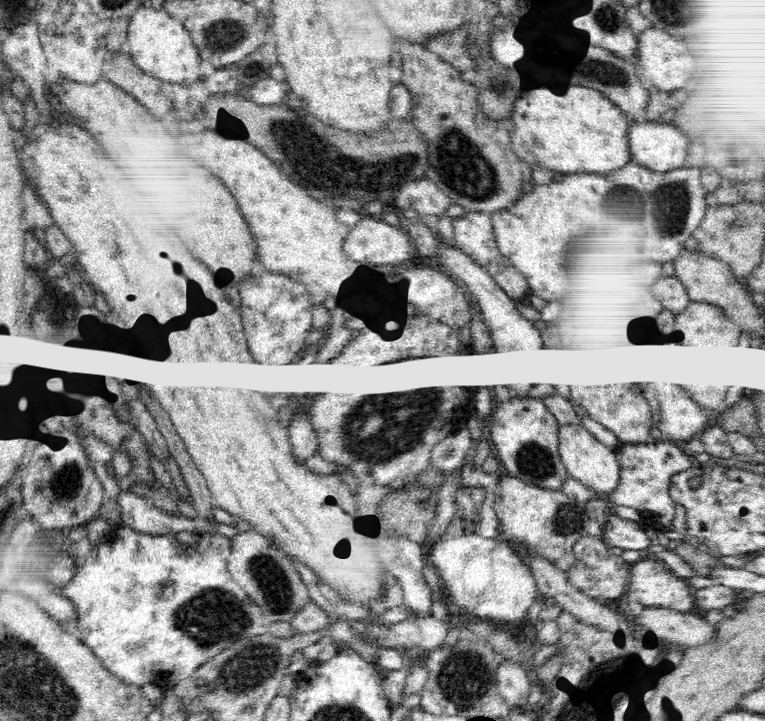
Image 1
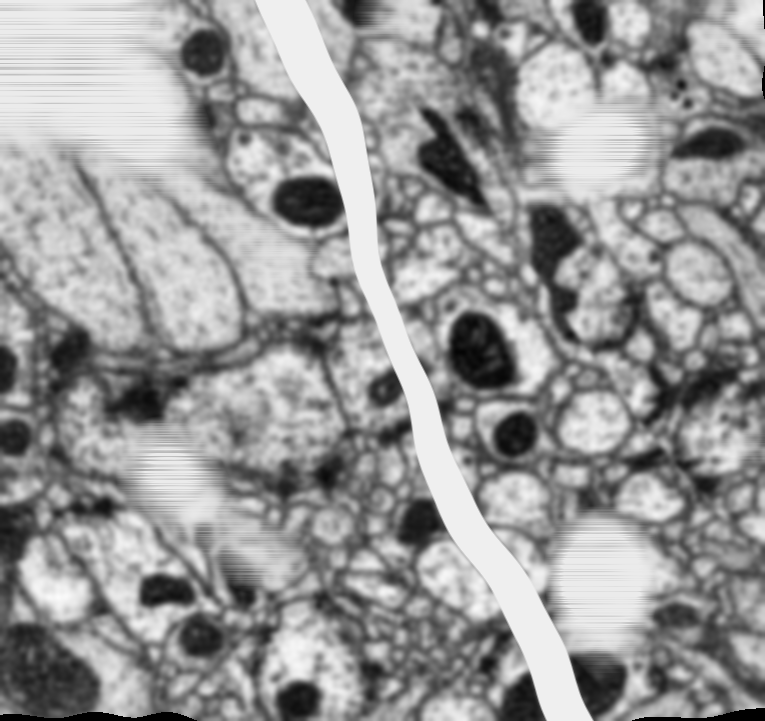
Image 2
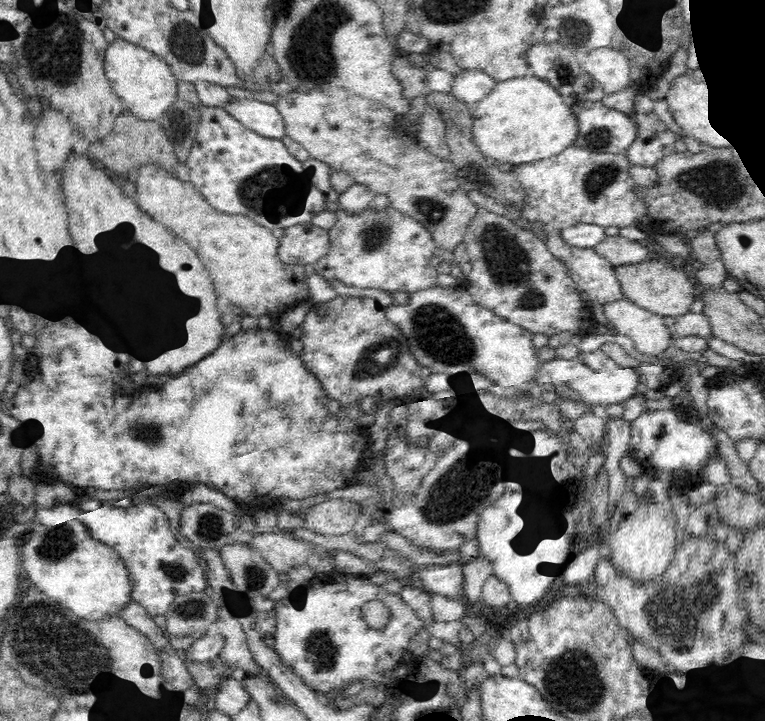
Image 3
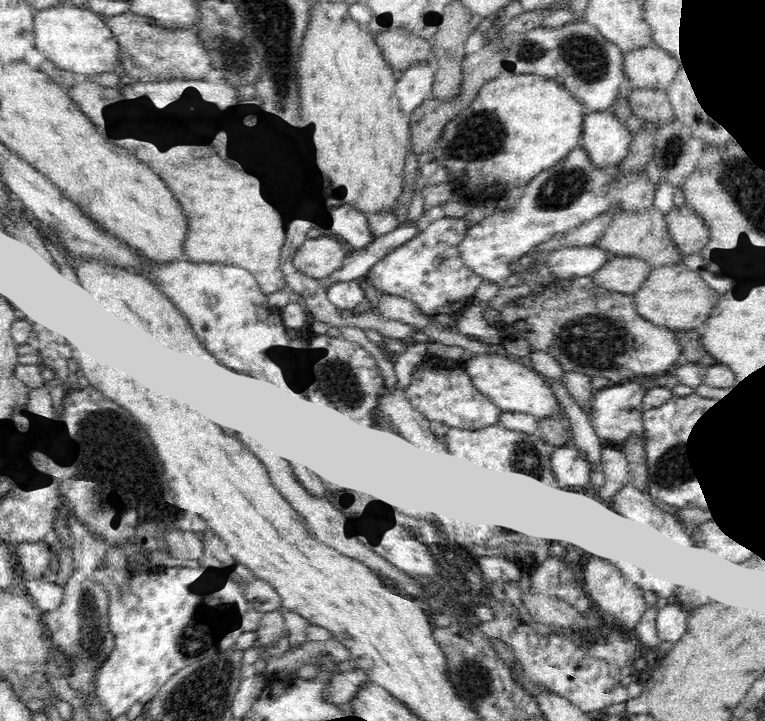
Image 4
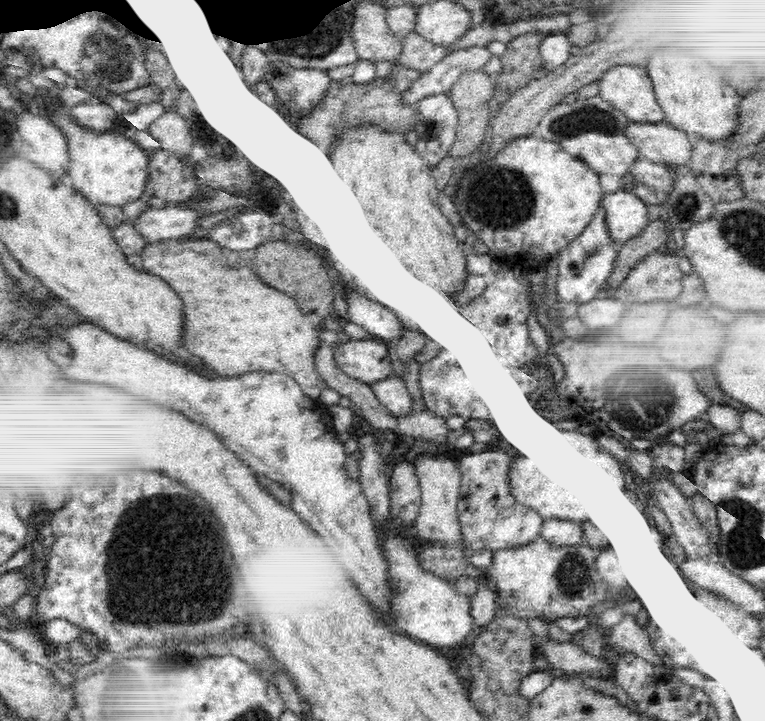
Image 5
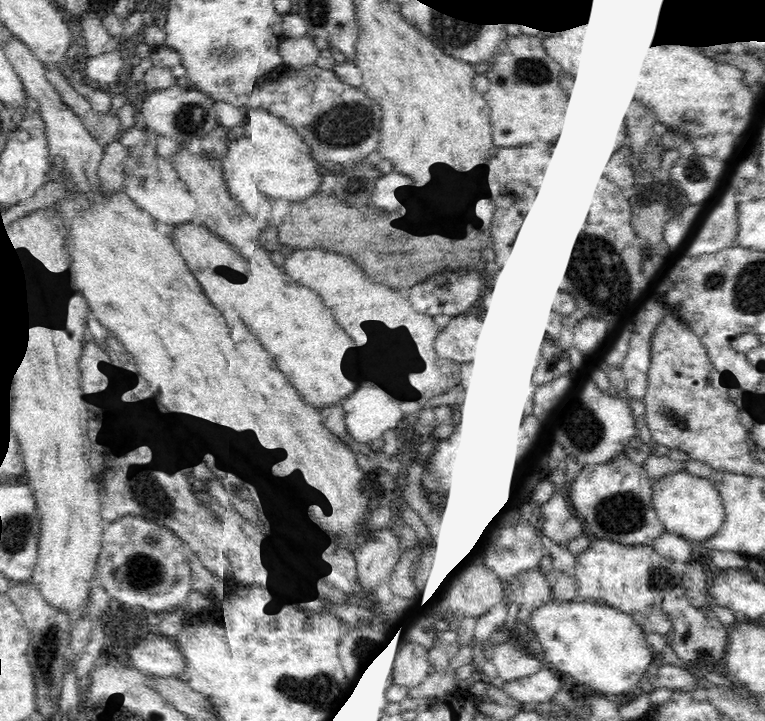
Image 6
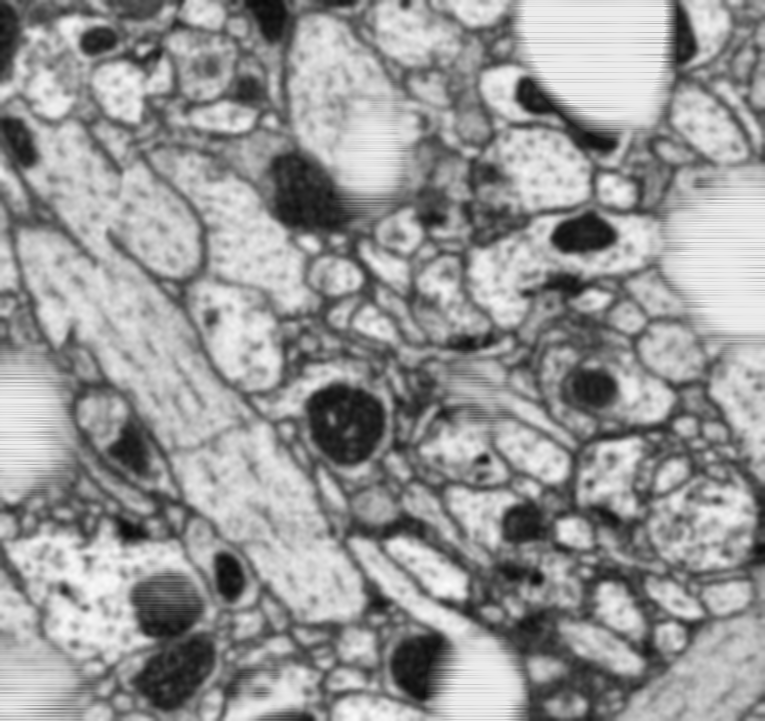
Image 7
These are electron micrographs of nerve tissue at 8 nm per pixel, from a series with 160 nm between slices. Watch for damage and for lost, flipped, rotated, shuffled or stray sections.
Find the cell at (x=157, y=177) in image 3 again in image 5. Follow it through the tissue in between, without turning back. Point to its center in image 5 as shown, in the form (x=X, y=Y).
(x=238, y=325)

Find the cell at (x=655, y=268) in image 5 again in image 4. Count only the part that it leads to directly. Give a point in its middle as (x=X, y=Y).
(x=647, y=237)

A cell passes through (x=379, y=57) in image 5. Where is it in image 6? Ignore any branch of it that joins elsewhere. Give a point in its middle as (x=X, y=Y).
(x=525, y=93)

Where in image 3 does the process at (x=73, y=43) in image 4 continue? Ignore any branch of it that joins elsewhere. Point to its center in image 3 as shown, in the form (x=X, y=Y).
(x=146, y=85)

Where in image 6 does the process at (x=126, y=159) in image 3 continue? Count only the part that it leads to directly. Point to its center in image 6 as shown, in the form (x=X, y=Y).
(x=380, y=243)

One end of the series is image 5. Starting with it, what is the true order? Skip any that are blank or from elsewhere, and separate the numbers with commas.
5, 4, 7, 1, 6, 2, 3

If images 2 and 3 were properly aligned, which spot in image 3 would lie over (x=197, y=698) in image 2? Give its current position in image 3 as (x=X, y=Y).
(x=204, y=676)

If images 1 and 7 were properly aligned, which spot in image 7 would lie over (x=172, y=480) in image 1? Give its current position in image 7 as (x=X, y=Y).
(x=135, y=462)

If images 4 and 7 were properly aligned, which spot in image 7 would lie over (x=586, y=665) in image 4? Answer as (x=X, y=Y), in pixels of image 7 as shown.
(x=577, y=669)

